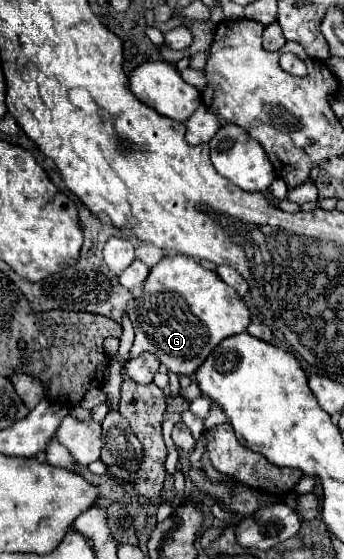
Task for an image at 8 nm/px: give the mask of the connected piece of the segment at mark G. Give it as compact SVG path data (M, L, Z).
M177 253L151 267L143 283L143 295L133 301L133 307L129 305L127 313L135 325L135 341L129 355L137 357L143 351L151 351L169 371L189 377L225 337L243 333L251 323L251 311L245 301L215 271L207 271L195 259Z

